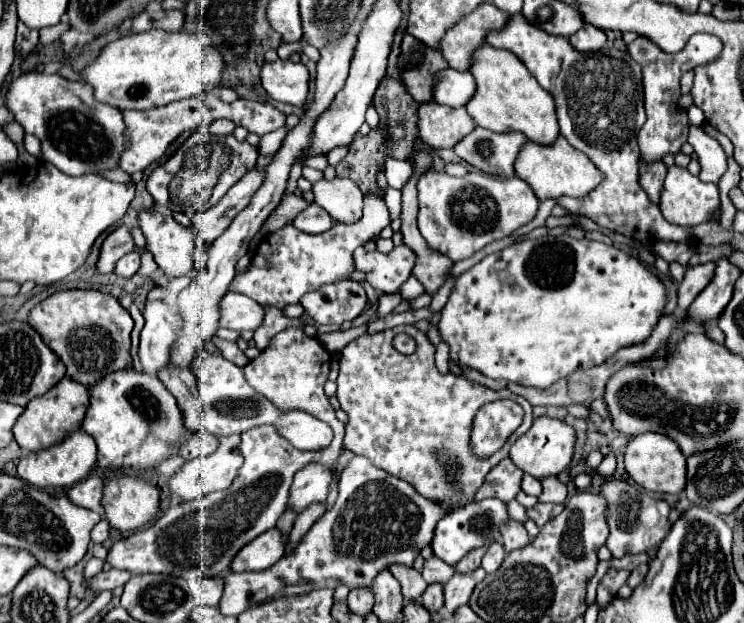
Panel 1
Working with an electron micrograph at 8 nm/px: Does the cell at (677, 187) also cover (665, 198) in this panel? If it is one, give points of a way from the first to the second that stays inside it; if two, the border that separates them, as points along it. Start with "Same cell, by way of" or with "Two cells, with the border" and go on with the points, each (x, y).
Same cell, by way of (674, 196)

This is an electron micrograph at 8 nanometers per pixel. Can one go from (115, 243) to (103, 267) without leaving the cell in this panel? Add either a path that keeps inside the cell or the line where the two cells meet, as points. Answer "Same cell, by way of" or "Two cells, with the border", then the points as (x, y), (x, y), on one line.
Same cell, by way of (107, 246)

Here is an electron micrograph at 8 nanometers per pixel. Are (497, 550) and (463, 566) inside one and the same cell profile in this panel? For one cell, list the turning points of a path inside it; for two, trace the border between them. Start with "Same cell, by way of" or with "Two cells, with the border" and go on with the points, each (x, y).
Two cells, with the border (481, 566), (483, 556), (485, 555), (485, 550), (487, 550), (487, 546)

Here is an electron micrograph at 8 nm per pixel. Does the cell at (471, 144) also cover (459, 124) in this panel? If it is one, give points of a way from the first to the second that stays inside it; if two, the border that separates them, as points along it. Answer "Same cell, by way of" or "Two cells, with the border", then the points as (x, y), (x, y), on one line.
Two cells, with the border (453, 149), (466, 135), (469, 135), (472, 131), (474, 131), (474, 129), (477, 126)

